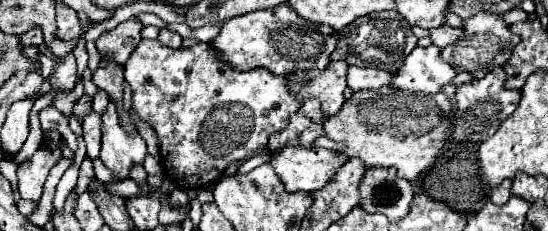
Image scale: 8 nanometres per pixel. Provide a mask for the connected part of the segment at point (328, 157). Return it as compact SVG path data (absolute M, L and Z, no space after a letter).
M285 146L269 152L269 164L285 184L287 192L311 192L327 184L331 174L347 158L339 158L333 150Z

